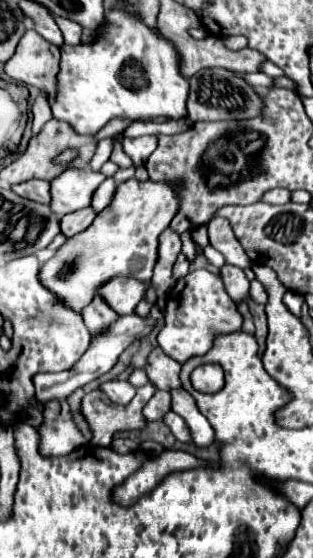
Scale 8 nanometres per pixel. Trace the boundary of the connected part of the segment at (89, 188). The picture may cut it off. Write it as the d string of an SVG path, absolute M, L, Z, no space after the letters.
M69 168L51 180L51 210L57 216L91 206L91 196L105 180L101 172L89 168Z

